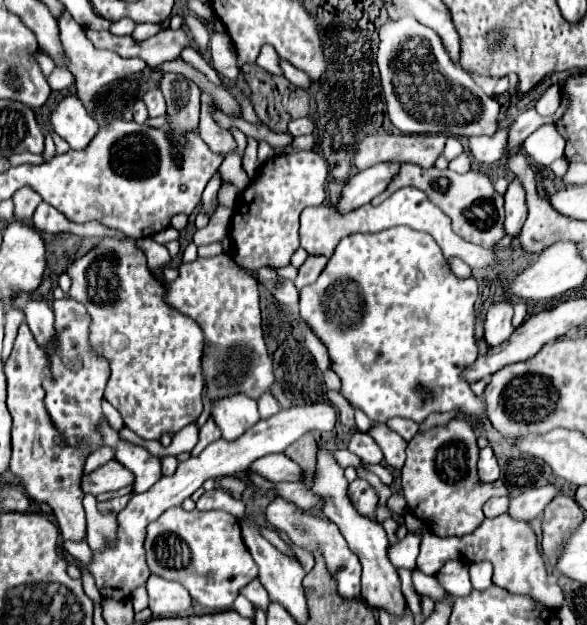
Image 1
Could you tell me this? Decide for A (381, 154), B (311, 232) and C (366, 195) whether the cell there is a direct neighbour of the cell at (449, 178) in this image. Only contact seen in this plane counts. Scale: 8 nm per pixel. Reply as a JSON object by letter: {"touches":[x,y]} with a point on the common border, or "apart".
{"A":{"touches":[417,164]},"B":{"touches":[440,210]},"C":{"touches":[389,183]}}

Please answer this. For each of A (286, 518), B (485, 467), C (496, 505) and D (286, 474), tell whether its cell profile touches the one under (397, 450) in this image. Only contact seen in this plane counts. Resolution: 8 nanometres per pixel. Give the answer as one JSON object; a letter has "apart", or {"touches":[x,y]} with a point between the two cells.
{"A":"apart","B":"apart","C":"apart","D":"apart"}

